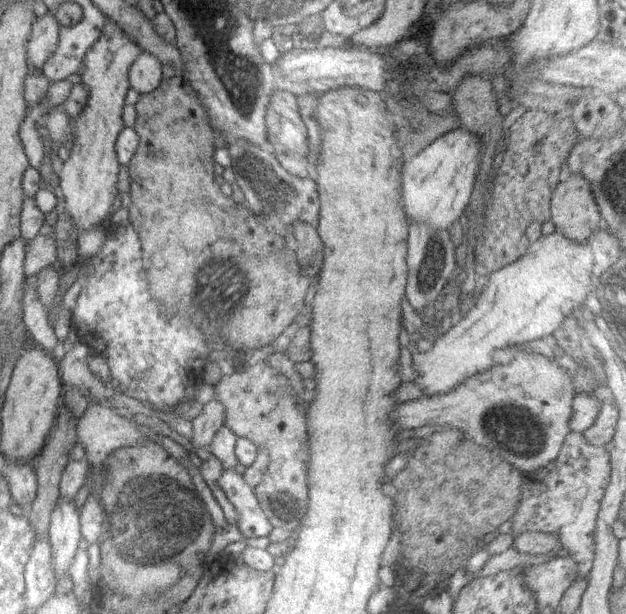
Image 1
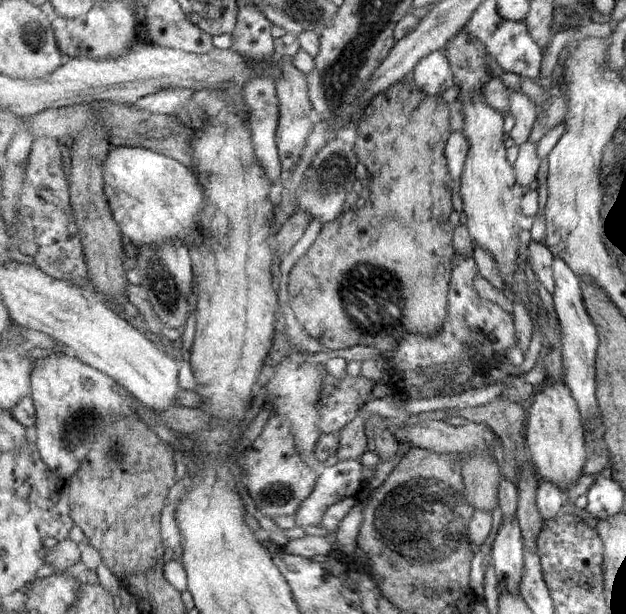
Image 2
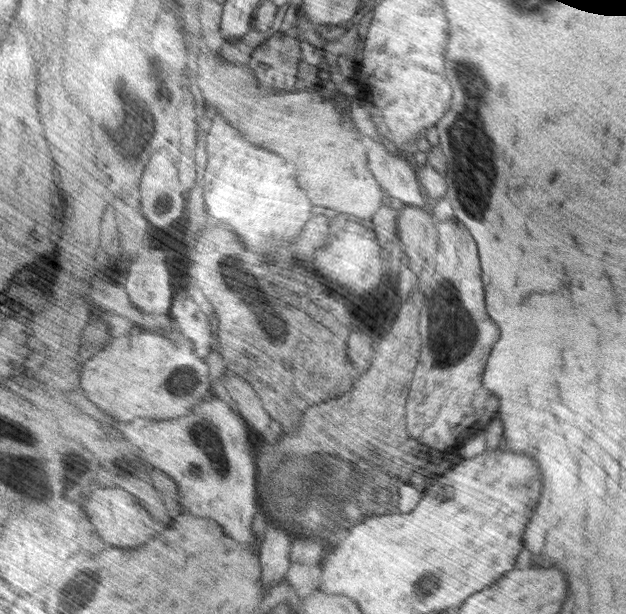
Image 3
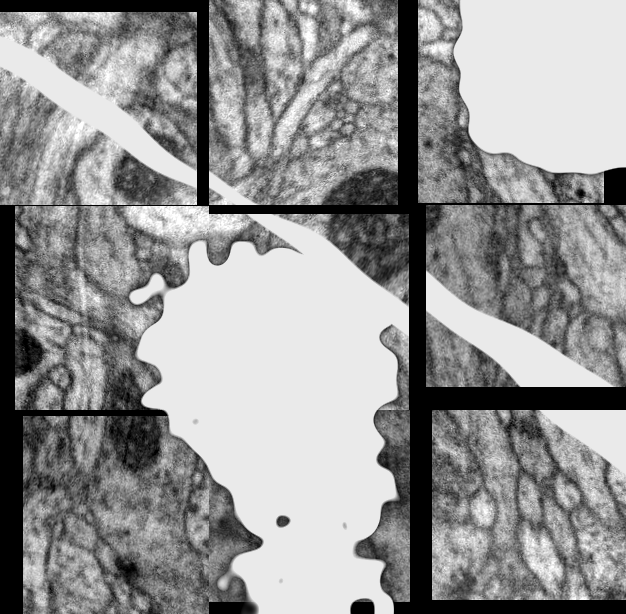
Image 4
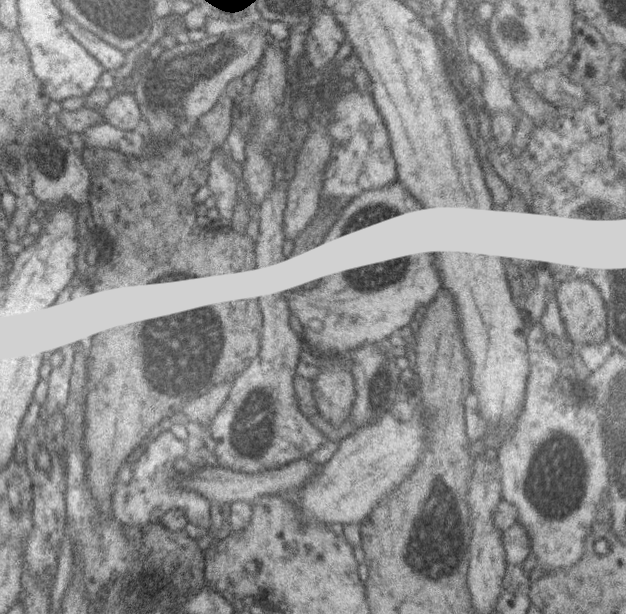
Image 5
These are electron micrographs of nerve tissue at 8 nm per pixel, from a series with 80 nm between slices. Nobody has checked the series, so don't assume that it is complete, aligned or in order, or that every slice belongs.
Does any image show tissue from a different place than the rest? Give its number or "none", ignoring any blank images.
3

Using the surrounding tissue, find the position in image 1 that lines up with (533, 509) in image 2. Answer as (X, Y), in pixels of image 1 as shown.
(38, 510)

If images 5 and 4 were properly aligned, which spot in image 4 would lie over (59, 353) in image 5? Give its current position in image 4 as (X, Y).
(527, 217)

